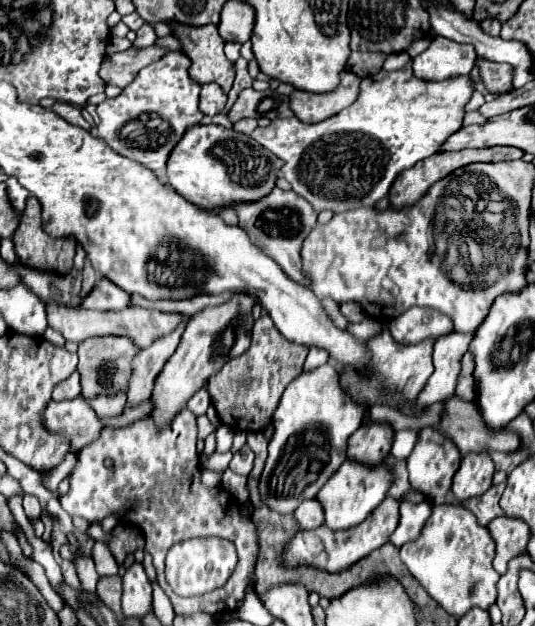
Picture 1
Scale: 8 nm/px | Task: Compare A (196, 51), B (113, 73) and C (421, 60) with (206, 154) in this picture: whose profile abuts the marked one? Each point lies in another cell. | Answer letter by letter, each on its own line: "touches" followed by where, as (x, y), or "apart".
A: apart
B: apart
C: apart

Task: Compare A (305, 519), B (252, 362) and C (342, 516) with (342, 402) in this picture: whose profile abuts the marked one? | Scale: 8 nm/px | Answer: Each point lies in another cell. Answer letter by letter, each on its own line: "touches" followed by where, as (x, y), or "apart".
A: touches (301, 502)
B: touches (282, 395)
C: touches (329, 478)

